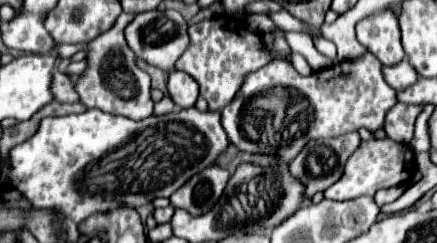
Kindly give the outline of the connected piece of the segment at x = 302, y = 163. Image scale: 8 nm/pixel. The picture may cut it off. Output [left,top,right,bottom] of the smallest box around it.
[291,131,359,197]

